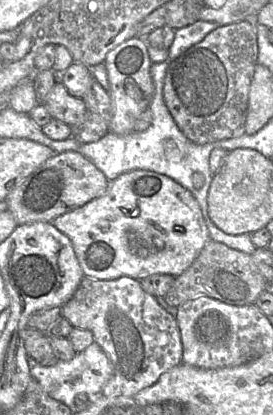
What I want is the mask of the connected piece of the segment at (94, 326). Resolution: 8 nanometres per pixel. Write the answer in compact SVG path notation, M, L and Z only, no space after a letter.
M84 277L73 297L61 307L61 316L74 327L89 330L102 350L108 356L113 374L102 390L105 397L129 397L152 386L160 376L182 363L182 341L176 318L167 312L147 293L140 281L120 277L115 280L100 280Z

